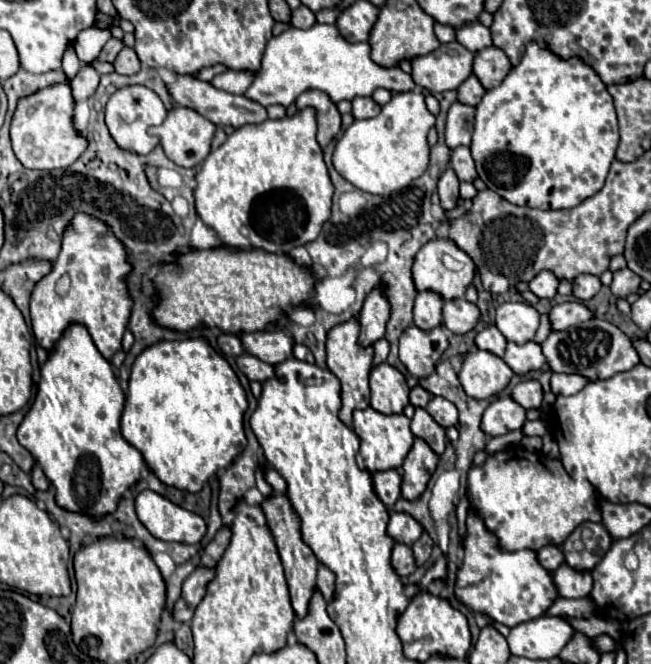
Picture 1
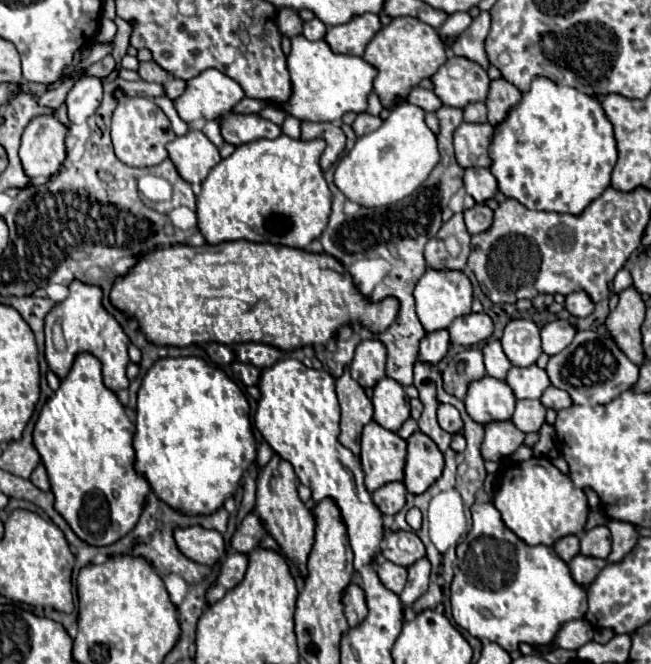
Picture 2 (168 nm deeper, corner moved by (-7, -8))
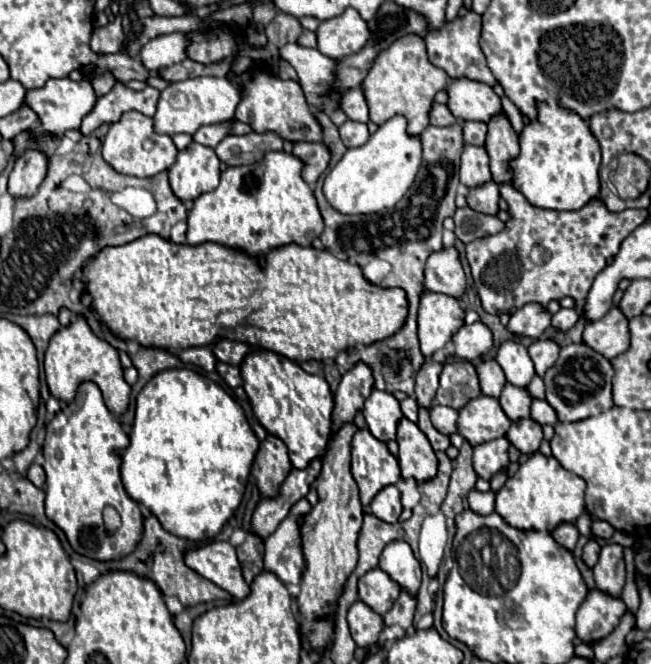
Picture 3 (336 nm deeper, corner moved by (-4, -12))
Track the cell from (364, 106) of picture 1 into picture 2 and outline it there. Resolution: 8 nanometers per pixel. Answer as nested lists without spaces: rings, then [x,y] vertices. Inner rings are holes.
[[[361,112],[361,114],[357,114],[357,118],[353,122],[353,130],[357,136],[363,136],[363,134],[369,134],[369,132],[381,128],[381,124],[383,124],[383,120],[379,116],[371,116],[367,112]]]

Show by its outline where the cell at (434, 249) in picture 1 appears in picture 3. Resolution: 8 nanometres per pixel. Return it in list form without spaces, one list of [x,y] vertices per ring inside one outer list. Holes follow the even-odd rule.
[[[424,292],[418,312],[418,338],[424,358],[442,350],[464,324],[464,310],[452,296]]]

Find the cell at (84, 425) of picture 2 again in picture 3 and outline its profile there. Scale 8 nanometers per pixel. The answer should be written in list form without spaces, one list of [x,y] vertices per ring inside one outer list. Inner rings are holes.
[[[86,382],[78,388],[78,394],[74,398],[78,404],[68,404],[64,406],[64,410],[48,424],[46,428],[46,440],[42,446],[42,454],[46,458],[44,462],[44,470],[46,470],[46,484],[44,484],[44,492],[46,492],[46,516],[48,520],[52,520],[68,538],[70,546],[88,558],[94,560],[118,560],[128,556],[136,544],[142,538],[142,512],[140,512],[140,504],[134,502],[120,480],[120,464],[122,458],[118,454],[118,450],[126,450],[128,448],[128,434],[122,430],[120,422],[112,416],[112,412],[106,408],[104,398],[100,388],[94,382]],[[106,506],[114,506],[116,512],[122,518],[122,526],[116,532],[108,532],[102,520],[102,510]]]

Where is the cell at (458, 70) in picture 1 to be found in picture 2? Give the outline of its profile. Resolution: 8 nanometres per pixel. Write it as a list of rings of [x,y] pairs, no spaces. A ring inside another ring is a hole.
[[[451,56],[431,76],[431,82],[433,92],[441,98],[441,102],[457,108],[485,100],[489,92],[489,76],[485,68],[463,56]]]

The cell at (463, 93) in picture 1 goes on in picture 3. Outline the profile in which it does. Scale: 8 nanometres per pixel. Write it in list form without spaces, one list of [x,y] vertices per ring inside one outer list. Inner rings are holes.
[[[464,122],[464,140],[472,146],[484,146],[486,142],[486,124],[482,122]]]

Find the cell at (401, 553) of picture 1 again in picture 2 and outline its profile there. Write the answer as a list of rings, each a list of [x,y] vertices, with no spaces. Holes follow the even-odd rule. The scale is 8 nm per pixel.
[[[383,556],[379,558],[379,566],[377,566],[377,572],[379,572],[379,578],[381,582],[393,590],[395,594],[399,594],[405,584],[407,584],[407,568],[405,566],[399,566],[399,564],[393,564],[389,560],[385,560]]]

